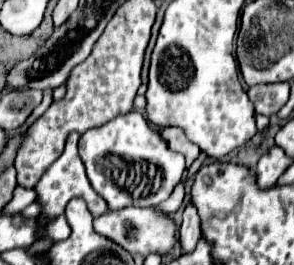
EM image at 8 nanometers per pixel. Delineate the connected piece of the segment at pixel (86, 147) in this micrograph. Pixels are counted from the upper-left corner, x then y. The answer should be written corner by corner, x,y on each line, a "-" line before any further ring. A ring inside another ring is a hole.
130,111
126,115
120,115
100,127
88,129
80,137
80,157
86,167
86,175
94,187
94,191
106,199
110,209
122,209
128,205
136,207
148,207
158,205
170,197
176,183
182,179
186,169
186,159
182,153
176,153
168,147
168,143
162,139
162,131
146,121
146,117
138,111
-
132,157
140,157
140,161
154,163
162,171
162,187
158,191
144,189
142,193
136,193
134,187
128,189
126,181
132,171

